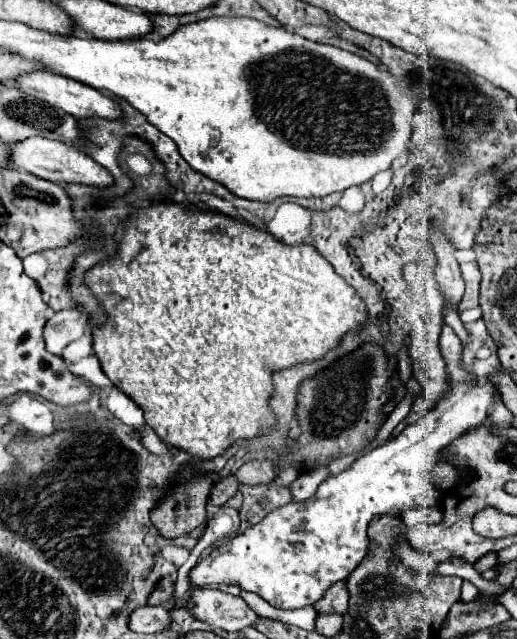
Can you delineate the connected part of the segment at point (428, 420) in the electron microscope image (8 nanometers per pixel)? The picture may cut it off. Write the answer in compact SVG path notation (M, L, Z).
M442 324L440 352L454 382L450 394L428 410L420 422L406 426L396 438L366 452L348 470L322 482L312 498L276 508L256 526L214 548L188 572L190 584L198 588L220 582L238 584L262 596L274 608L304 608L318 602L334 582L344 580L362 562L368 552L366 528L374 514L438 506L436 490L428 482L432 462L454 436L484 422L496 392L490 380L480 380L462 370L460 350L460 338L448 324Z

